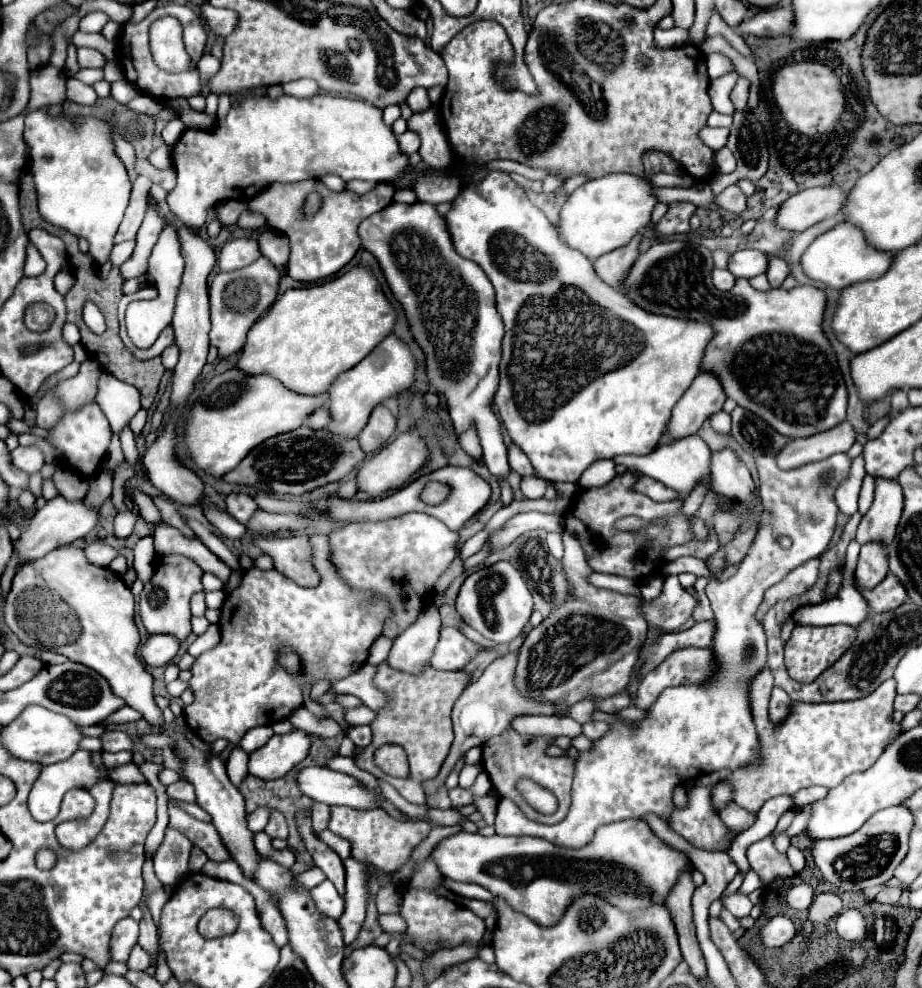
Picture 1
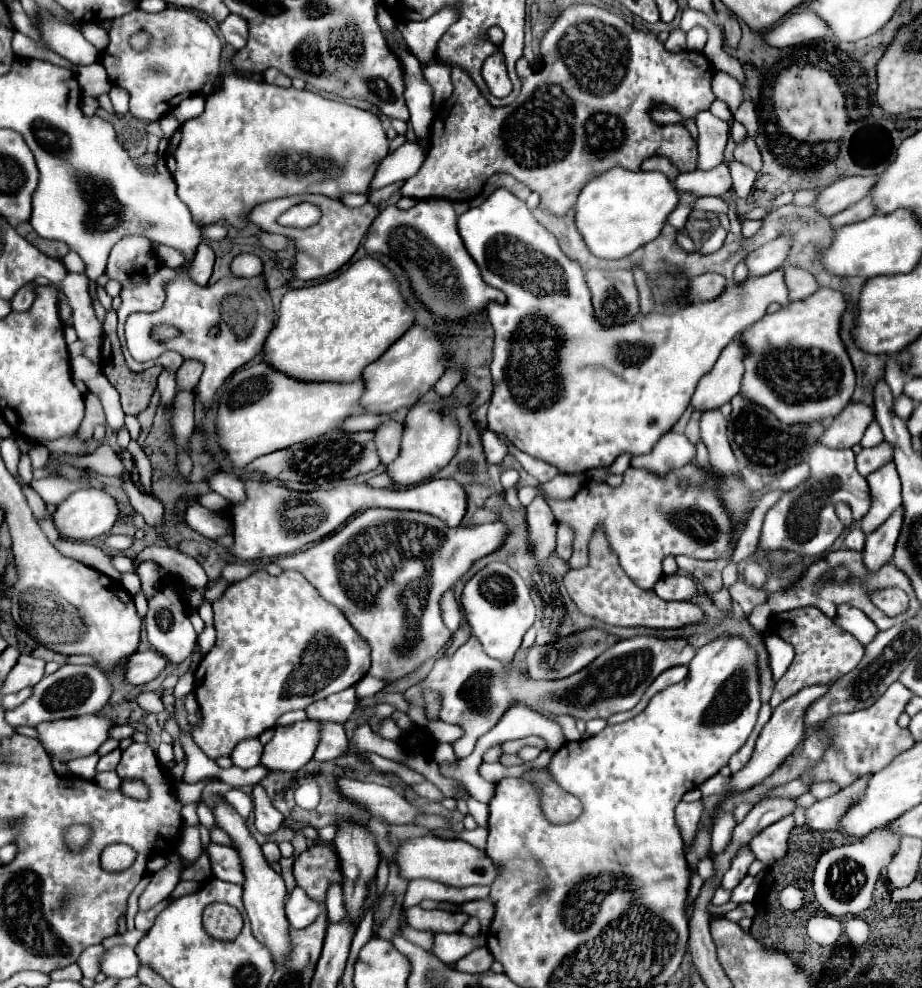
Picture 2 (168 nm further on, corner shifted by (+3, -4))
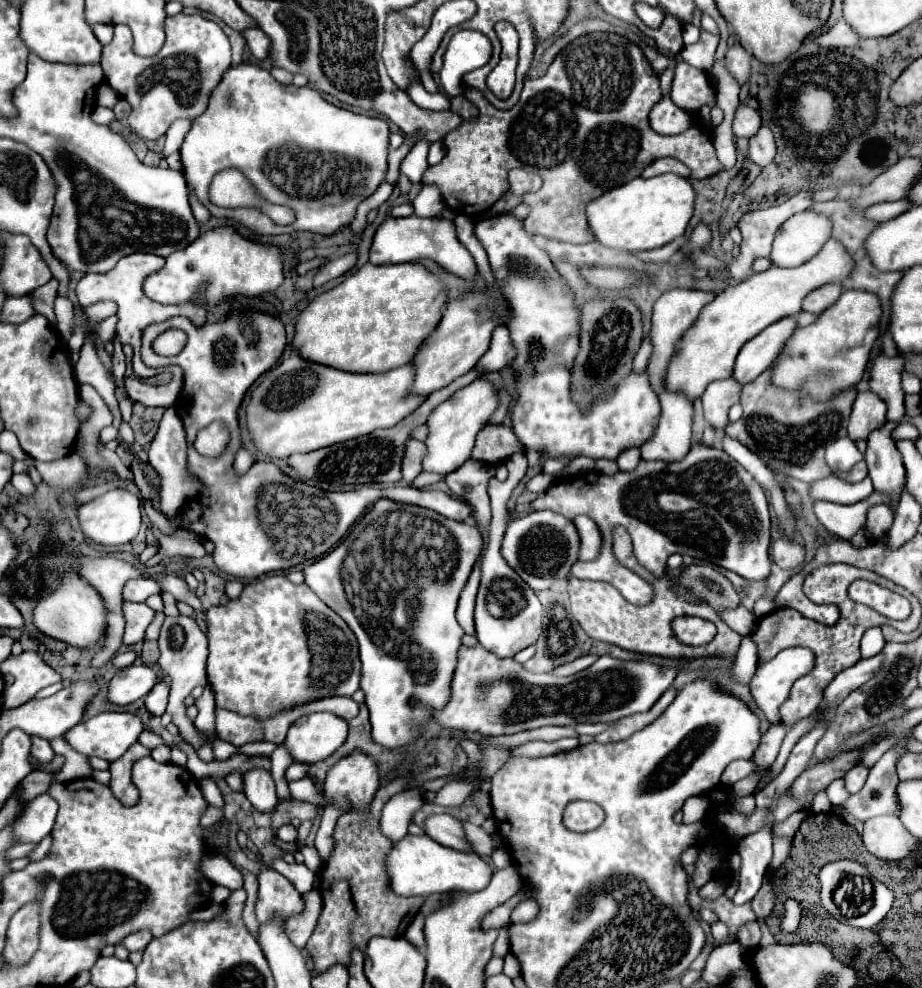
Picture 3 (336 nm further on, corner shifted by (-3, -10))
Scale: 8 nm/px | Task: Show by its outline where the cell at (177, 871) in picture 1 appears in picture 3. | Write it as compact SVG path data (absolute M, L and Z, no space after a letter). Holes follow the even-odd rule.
M140 930L140 932L134 932L130 936L126 936L120 944L128 950L128 952L140 952L148 946L148 942L152 940L152 934L148 930Z

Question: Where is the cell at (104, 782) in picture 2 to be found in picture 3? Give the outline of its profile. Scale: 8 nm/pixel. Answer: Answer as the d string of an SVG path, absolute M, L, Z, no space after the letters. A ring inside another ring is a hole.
M134 744L122 758L110 762L110 788L114 796L124 804L124 806L134 806L138 802L138 790L132 782L132 766L136 760L150 756L150 748L144 748L142 744Z

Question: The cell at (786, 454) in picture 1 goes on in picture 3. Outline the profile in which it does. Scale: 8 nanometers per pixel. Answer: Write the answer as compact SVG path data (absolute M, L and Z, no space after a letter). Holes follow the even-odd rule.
M870 390L858 392L848 424L848 436L852 440L868 438L872 430L880 428L886 422L886 410L888 408L884 406L884 400L876 398L876 394L872 394Z

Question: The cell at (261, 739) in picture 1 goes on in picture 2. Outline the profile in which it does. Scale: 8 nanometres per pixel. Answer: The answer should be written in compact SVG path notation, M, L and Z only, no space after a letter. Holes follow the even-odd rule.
M246 738L246 740L236 744L230 758L232 758L234 766L252 768L252 766L256 766L254 758L258 758L258 764L260 764L260 756L262 756L262 742L258 738Z

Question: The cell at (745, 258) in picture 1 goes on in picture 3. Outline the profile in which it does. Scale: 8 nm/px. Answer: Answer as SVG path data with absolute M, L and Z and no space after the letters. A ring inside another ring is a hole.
M812 210L794 214L776 232L770 260L774 266L782 268L800 266L820 252L824 242L830 240L830 234L832 222L828 222L824 214L816 214Z

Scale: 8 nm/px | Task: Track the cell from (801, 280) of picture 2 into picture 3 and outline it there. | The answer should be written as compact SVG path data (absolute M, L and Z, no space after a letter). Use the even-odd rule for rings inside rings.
M828 284L828 286L822 286L814 292L810 292L806 298L804 298L804 304L802 304L802 310L806 312L814 312L814 314L822 314L822 310L830 308L842 294L842 286L840 284Z

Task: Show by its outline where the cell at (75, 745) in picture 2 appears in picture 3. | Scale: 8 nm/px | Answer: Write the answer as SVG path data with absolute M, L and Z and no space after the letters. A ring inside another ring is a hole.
M104 712L98 714L86 722L76 724L72 730L68 730L64 734L64 738L72 744L74 750L78 750L84 756L98 756L104 758L108 762L120 758L134 742L138 742L138 736L142 734L144 724L138 716L130 714L130 712Z

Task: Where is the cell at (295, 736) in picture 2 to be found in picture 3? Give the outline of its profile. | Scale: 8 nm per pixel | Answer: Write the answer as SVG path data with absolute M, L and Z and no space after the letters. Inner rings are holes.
M330 712L308 714L308 718L298 718L286 736L286 748L294 760L304 764L314 764L326 760L336 748L340 748L348 734L348 722Z

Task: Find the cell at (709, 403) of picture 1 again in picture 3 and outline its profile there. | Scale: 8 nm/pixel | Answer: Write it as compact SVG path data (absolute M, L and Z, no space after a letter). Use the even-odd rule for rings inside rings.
M786 316L770 324L750 342L746 342L736 358L736 368L732 378L738 380L740 384L748 384L756 380L778 358L780 350L784 348L784 342L792 338L796 328L798 328L796 318Z

